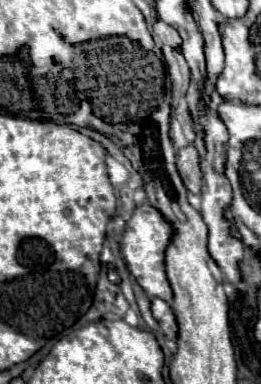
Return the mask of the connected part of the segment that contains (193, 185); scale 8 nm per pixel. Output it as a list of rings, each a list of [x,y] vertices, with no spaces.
[[[187,145],[177,151],[177,169],[185,187],[191,193],[199,193],[203,185],[203,175],[199,169],[199,153],[193,145]]]

